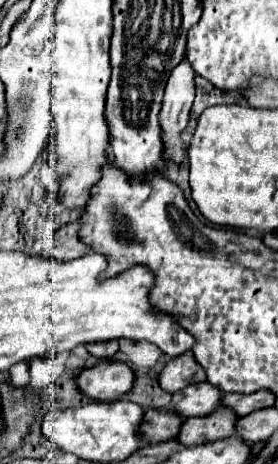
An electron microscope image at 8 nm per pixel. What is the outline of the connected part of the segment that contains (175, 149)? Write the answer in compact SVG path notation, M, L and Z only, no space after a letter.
M182 61L170 75L166 83L166 95L160 109L160 127L162 127L162 143L164 143L164 159L174 165L182 165L184 161L184 141L182 131L188 127L190 109L194 101L194 69L188 61Z

